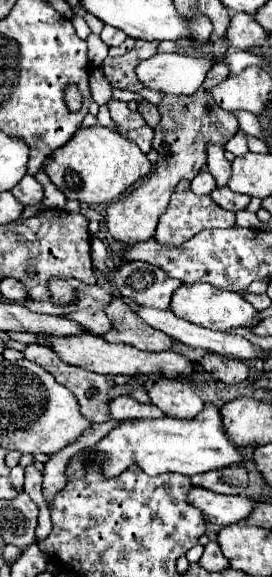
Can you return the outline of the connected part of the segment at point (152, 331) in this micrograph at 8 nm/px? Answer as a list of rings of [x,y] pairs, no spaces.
[[[114,298],[106,314],[112,322],[112,330],[104,334],[108,342],[122,342],[138,350],[150,350],[150,352],[172,348],[172,338],[166,336],[164,332],[158,332],[156,328],[150,328],[144,320],[140,320],[130,310],[130,306],[124,304],[122,298]]]

